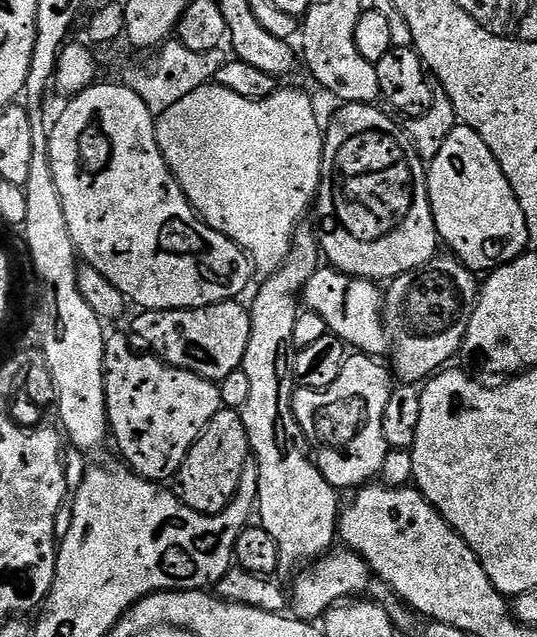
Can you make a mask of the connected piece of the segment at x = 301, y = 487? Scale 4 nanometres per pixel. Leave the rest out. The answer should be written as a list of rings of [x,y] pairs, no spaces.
[[[302,219],[293,235],[293,245],[277,273],[271,277],[262,279],[261,289],[257,297],[251,303],[251,342],[247,342],[247,354],[243,370],[251,382],[251,394],[241,409],[243,426],[247,430],[249,450],[257,469],[257,503],[256,515],[261,515],[259,527],[267,530],[271,538],[275,538],[275,546],[279,546],[278,573],[286,578],[292,577],[298,570],[310,565],[314,560],[320,560],[334,547],[339,536],[339,504],[337,508],[338,489],[333,488],[323,478],[323,474],[317,469],[316,463],[307,453],[301,449],[303,437],[301,427],[293,413],[293,393],[295,381],[293,379],[293,361],[295,359],[294,346],[291,342],[291,334],[295,330],[295,318],[299,311],[299,301],[302,299],[307,282],[317,269],[322,267],[323,253],[318,229],[309,221]]]

